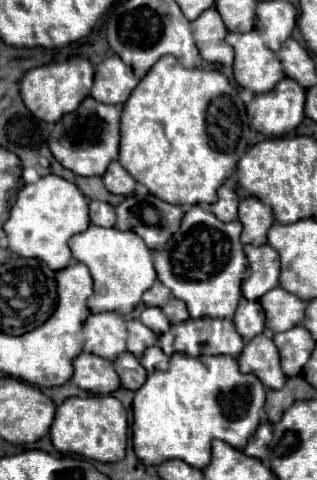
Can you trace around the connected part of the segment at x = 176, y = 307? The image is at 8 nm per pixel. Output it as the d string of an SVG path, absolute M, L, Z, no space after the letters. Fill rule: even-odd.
M170 298L168 304L162 308L162 312L166 314L170 324L178 324L178 322L184 322L184 320L190 318L190 314L186 310L186 304L182 300L178 300L178 298Z

